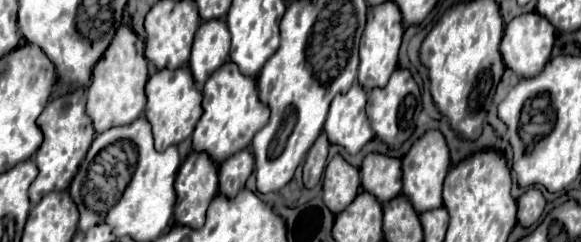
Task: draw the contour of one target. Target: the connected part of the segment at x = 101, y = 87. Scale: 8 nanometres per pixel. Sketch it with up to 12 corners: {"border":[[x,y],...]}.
{"border":[[120,25],[92,69],[96,133],[142,115],[144,41]]}

